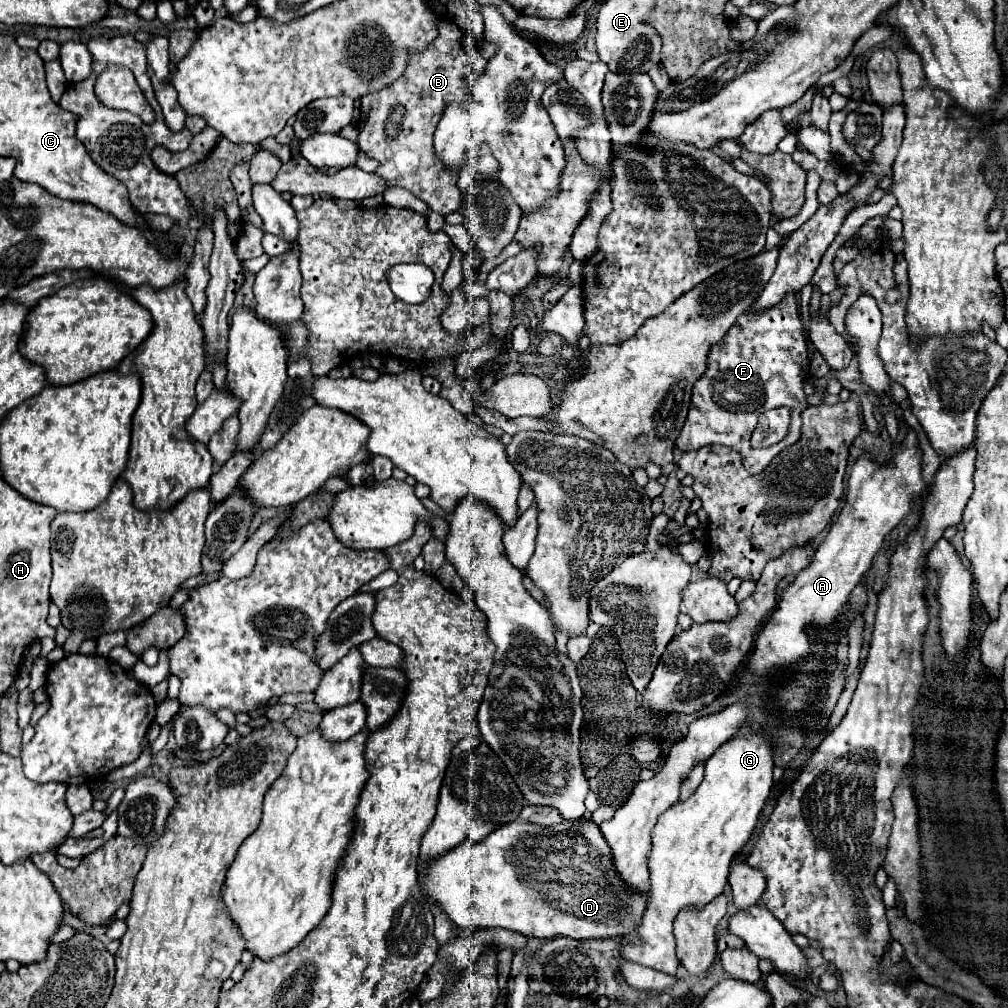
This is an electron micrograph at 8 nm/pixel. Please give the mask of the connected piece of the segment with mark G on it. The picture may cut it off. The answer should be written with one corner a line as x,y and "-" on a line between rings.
747,733
723,743
705,763
705,777
695,795
667,809
653,829
653,851
649,855
651,887
647,911
639,927
641,945
625,945
621,955
643,967
669,975
677,973
673,921
687,905
703,907
721,895
733,857
749,841
757,817
769,799
773,781
775,743
763,733

